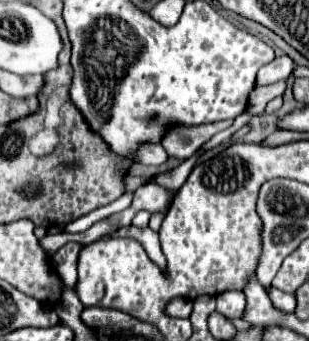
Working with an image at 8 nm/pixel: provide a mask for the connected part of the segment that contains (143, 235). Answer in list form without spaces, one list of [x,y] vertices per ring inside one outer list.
[[[125,227],[125,229],[117,231],[113,237],[133,237],[133,239],[137,239],[137,241],[145,247],[149,259],[153,259],[153,263],[165,273],[165,269],[167,269],[167,261],[165,261],[165,255],[161,253],[161,247],[159,247],[159,235],[157,235],[155,231],[151,231],[149,227],[147,227],[147,229]]]

